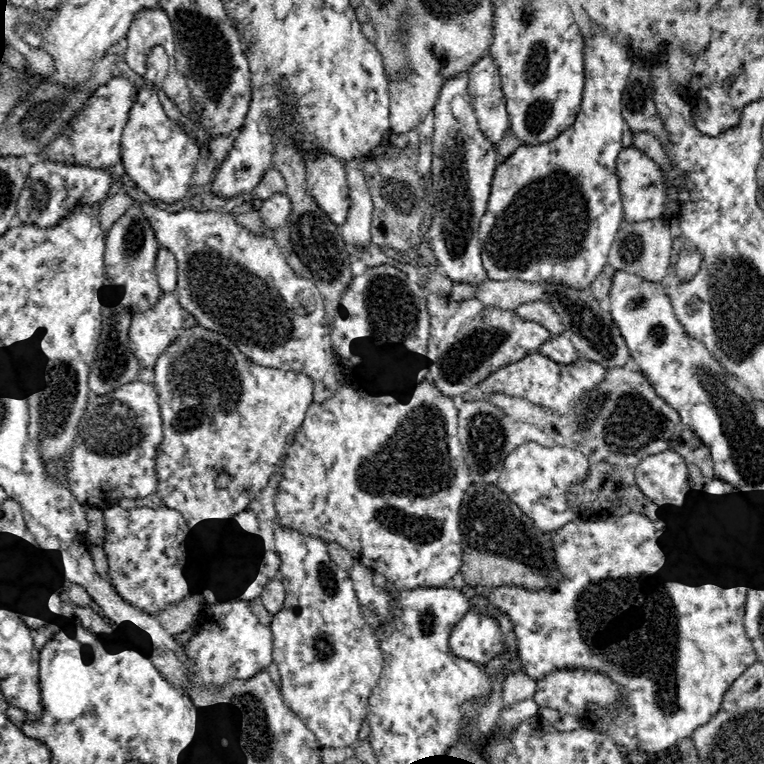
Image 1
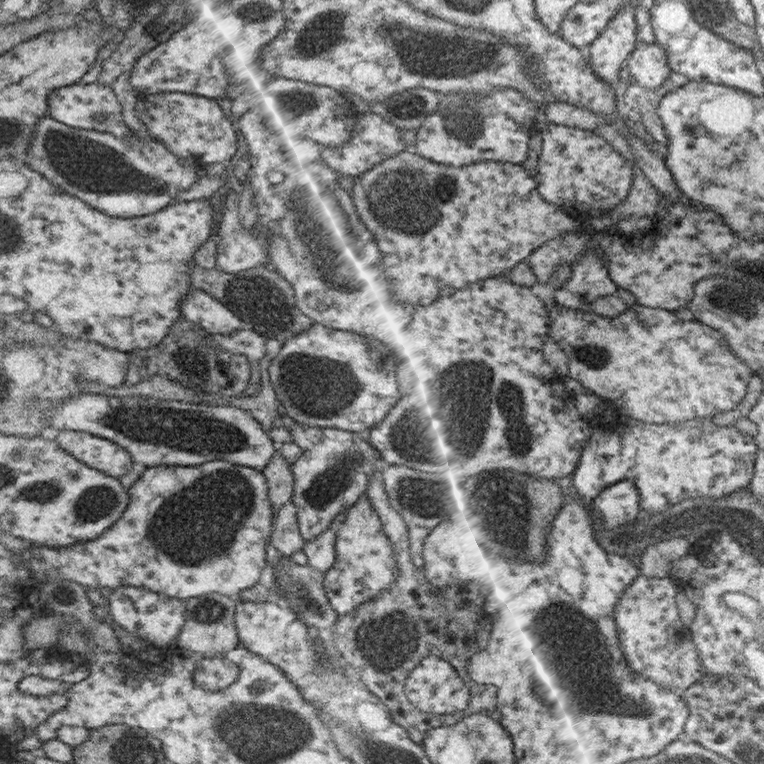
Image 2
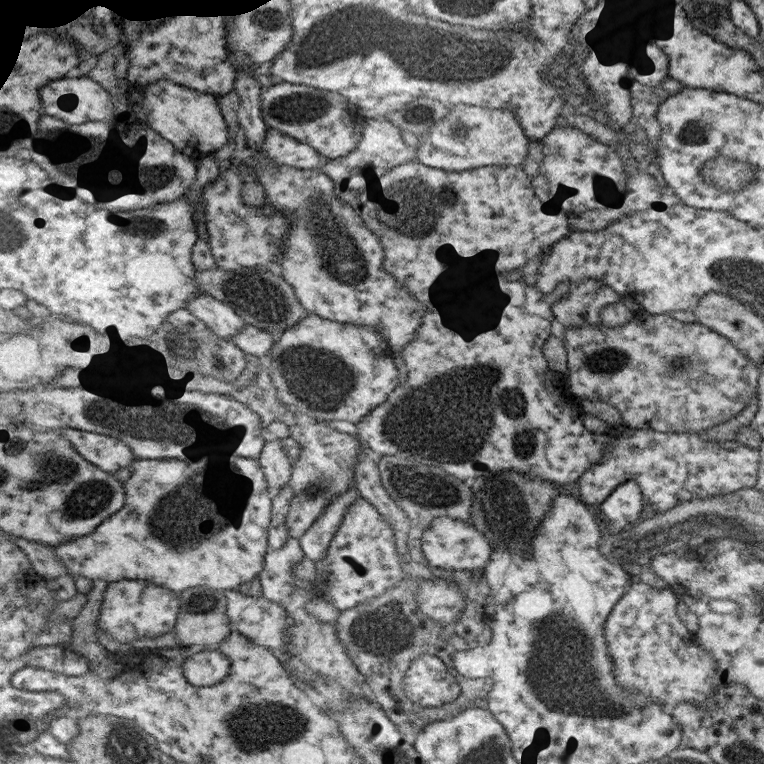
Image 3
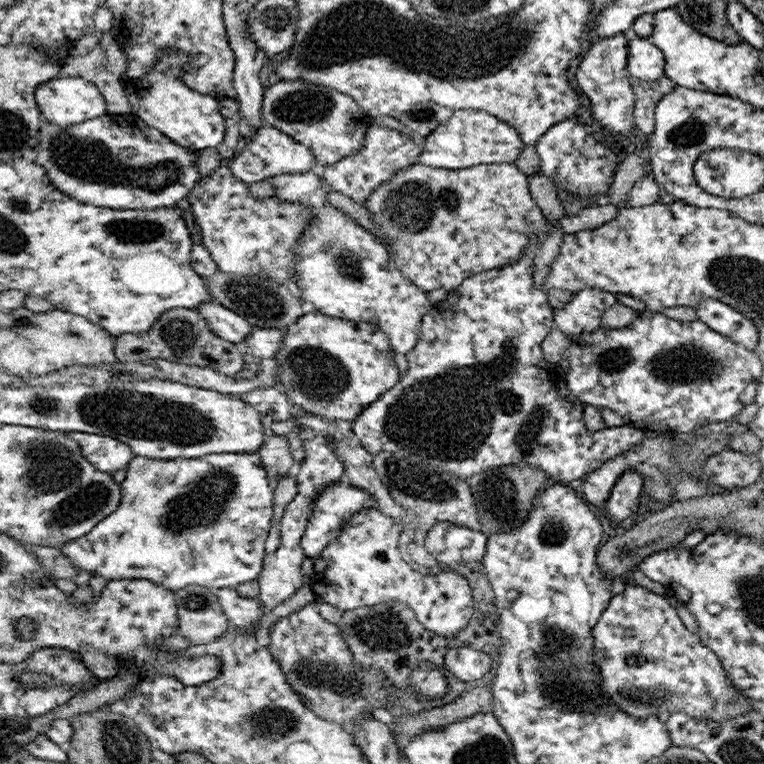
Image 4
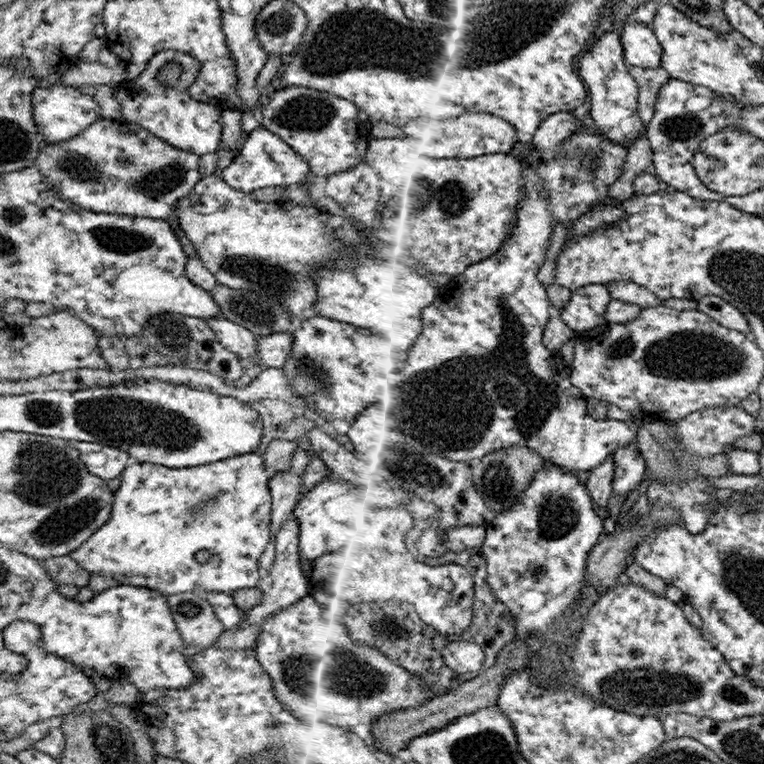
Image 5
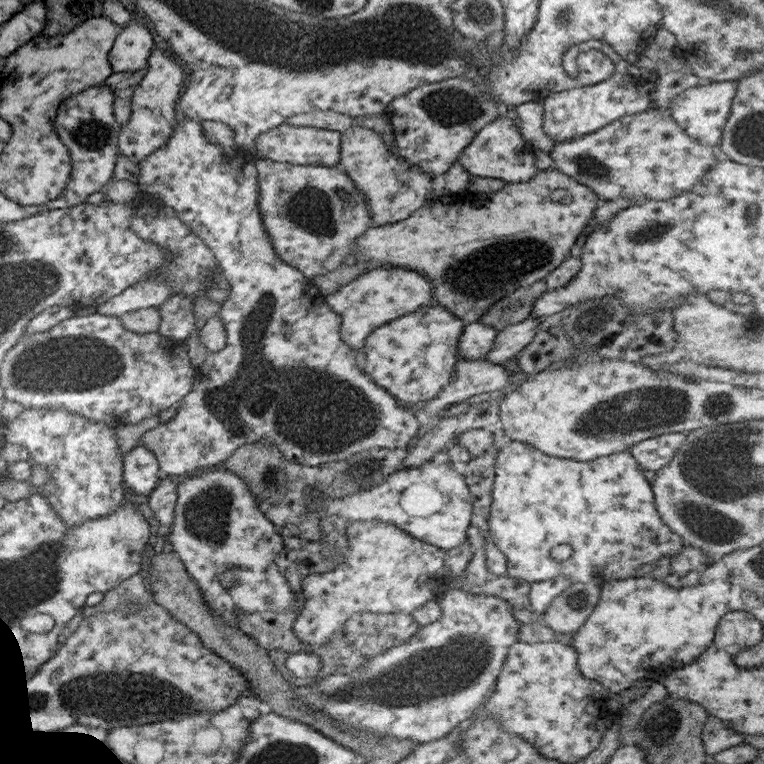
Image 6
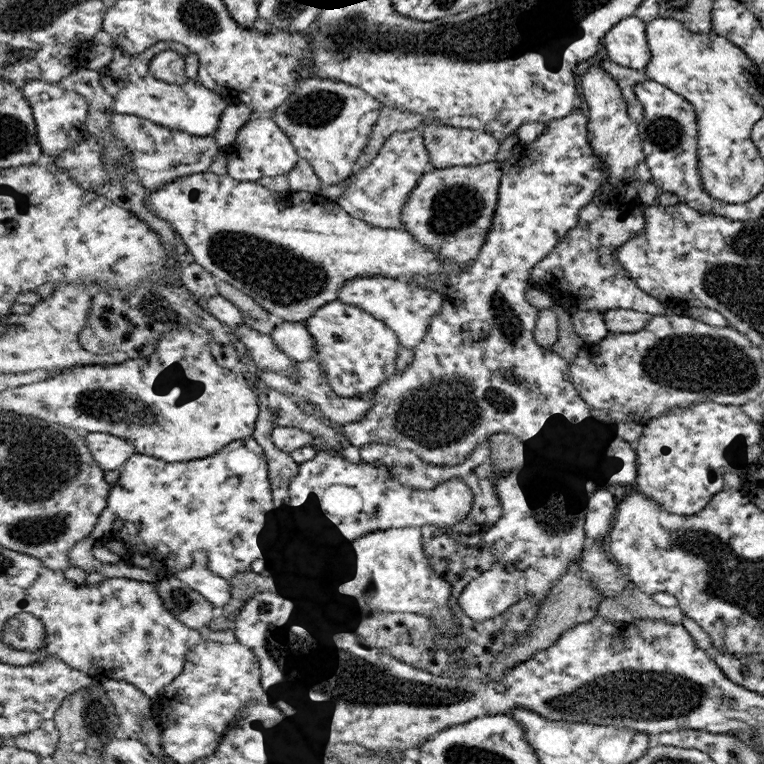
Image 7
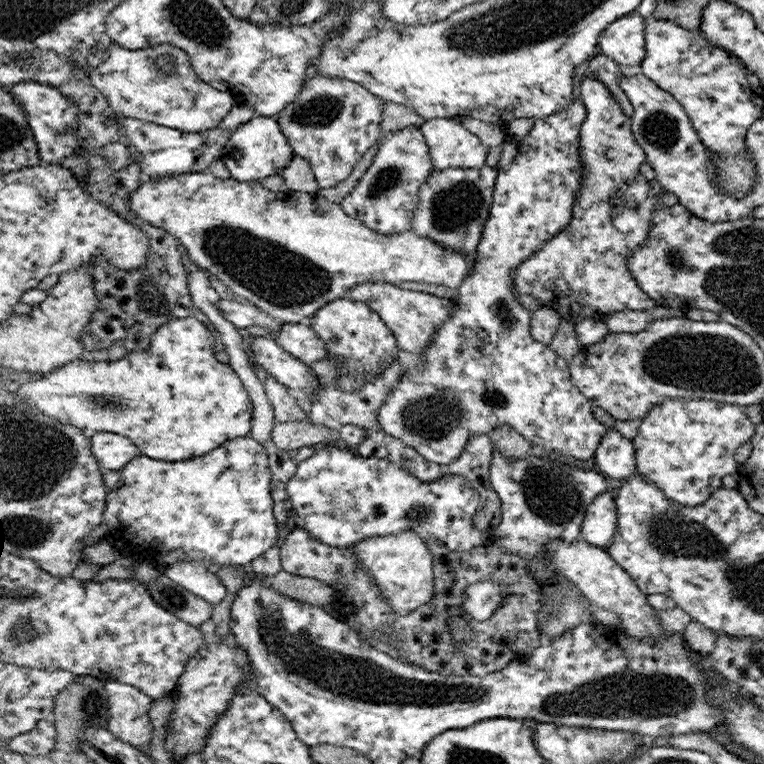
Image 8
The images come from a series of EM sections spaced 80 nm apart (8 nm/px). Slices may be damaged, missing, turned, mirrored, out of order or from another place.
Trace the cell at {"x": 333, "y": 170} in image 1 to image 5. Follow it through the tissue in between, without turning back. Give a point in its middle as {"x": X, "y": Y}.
{"x": 239, "y": 340}

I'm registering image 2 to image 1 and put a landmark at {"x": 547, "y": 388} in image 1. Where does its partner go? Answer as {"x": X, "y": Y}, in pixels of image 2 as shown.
{"x": 365, "y": 553}

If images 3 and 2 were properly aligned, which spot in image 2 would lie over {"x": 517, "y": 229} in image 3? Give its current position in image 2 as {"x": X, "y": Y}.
{"x": 514, "y": 223}

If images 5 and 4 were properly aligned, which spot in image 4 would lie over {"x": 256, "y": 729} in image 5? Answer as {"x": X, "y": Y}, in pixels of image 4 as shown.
{"x": 258, "y": 721}

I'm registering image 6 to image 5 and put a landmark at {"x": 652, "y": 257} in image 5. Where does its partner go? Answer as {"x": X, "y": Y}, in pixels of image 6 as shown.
{"x": 113, "y": 265}

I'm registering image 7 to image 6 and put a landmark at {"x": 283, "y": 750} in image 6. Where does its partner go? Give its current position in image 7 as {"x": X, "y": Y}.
{"x": 480, "y": 750}

